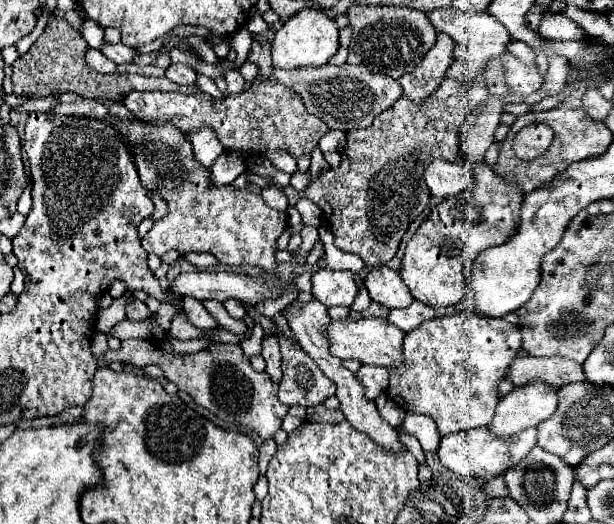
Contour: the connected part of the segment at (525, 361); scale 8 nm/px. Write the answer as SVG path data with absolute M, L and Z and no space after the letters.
M518 355L508 367L508 375L504 379L512 381L516 387L524 387L528 383L548 383L556 389L568 383L584 381L582 365L564 357L532 357L532 355Z

